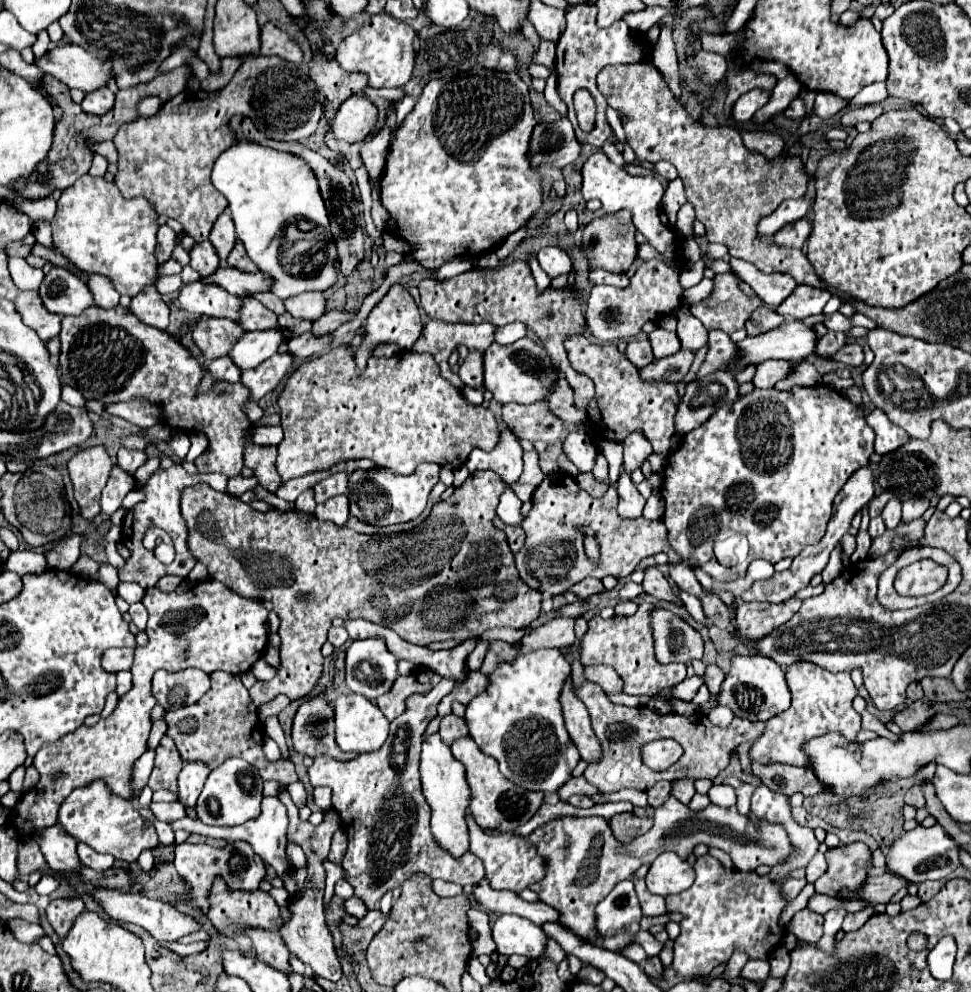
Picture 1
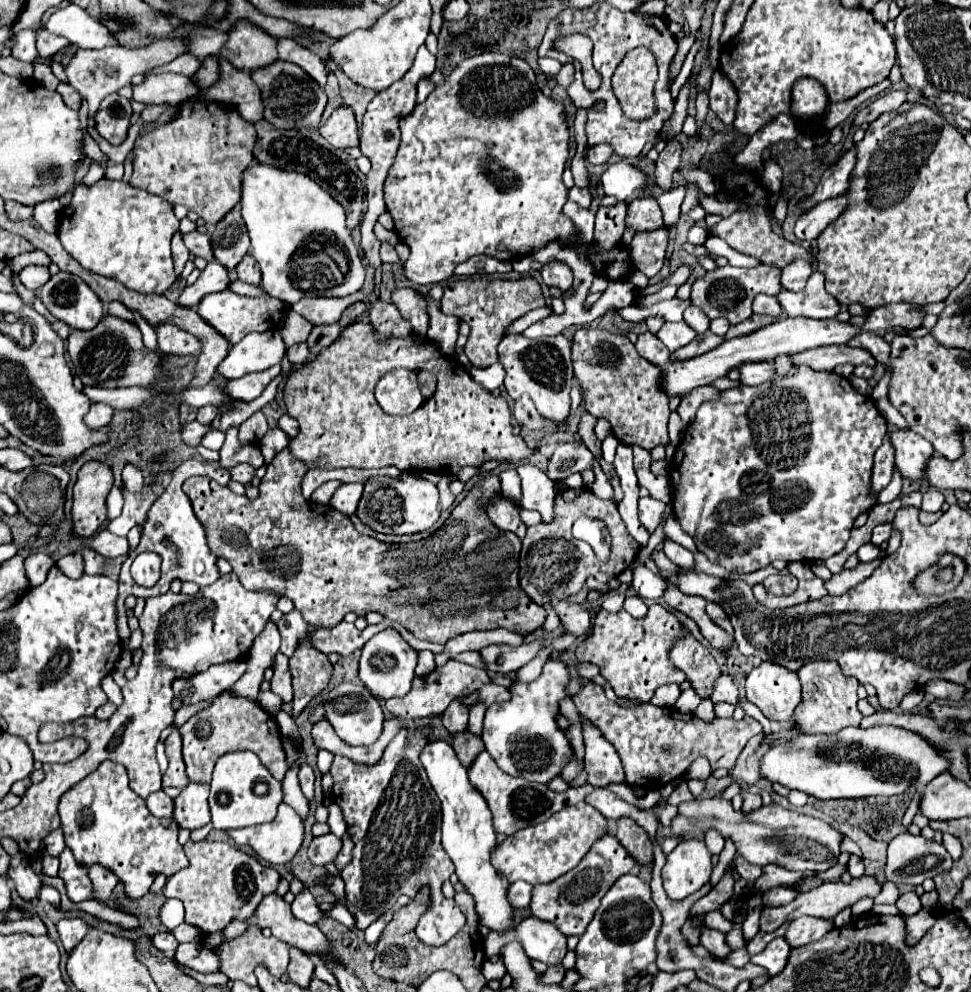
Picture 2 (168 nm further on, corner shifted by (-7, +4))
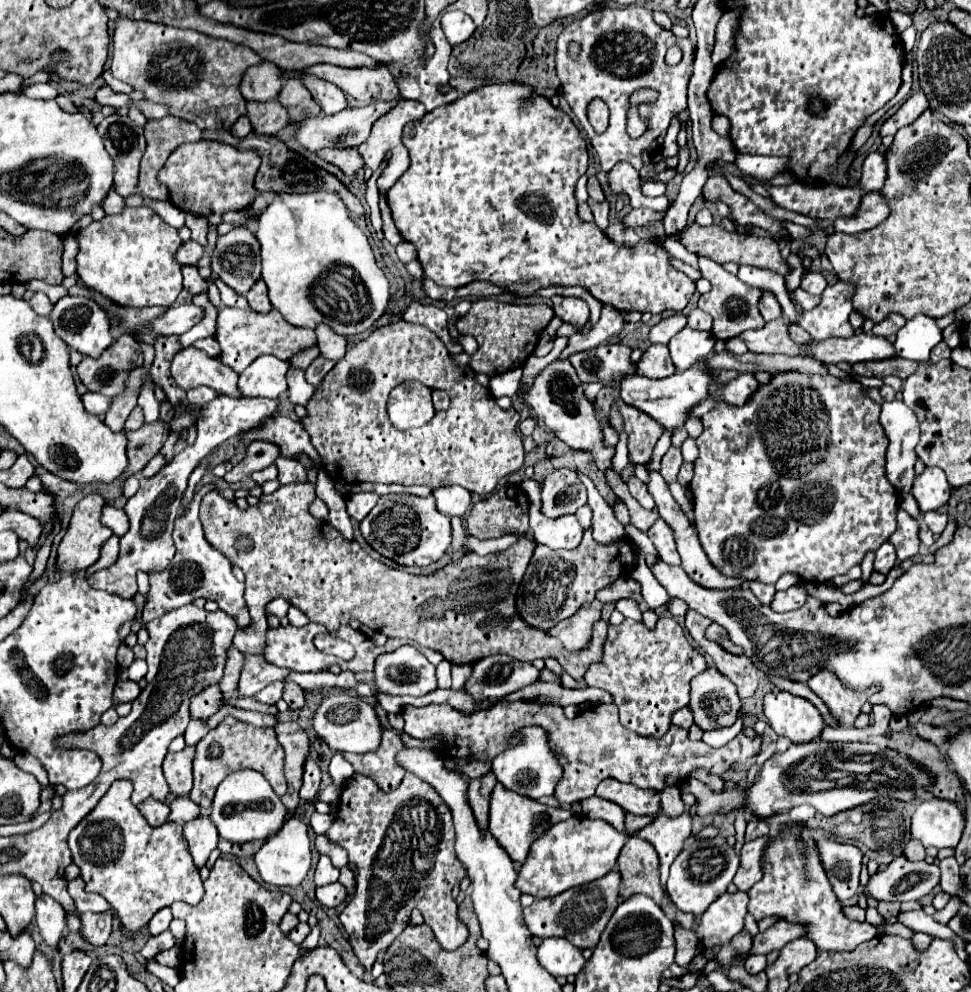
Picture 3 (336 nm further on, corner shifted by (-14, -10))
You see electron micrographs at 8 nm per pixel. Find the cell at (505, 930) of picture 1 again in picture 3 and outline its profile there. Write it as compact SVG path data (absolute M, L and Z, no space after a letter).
M564 938L542 940L538 946L538 960L552 976L576 976L586 964L582 950Z

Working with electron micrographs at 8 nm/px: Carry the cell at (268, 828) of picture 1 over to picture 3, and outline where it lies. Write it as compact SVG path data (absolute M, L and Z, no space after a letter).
M292 818L288 820L282 830L274 836L270 836L266 840L266 844L254 854L254 860L258 864L260 876L266 884L272 886L300 886L300 882L306 878L308 870L310 870L310 840L308 840L308 826L298 820Z

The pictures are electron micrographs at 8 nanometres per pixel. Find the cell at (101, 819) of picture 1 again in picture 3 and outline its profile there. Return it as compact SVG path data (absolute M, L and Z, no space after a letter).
M120 780L112 784L98 806L70 832L72 860L80 868L86 892L104 896L116 910L126 930L142 930L150 918L174 902L198 904L204 888L198 868L184 848L182 824L162 824L152 828L140 810L130 802L132 784Z

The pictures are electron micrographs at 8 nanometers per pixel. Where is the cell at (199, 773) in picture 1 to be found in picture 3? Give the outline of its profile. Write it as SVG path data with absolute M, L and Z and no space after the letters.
M200 816L200 820L192 820L192 824L184 824L182 832L188 852L194 858L196 868L202 868L210 856L210 852L218 844L218 832L216 826L210 824L208 816Z

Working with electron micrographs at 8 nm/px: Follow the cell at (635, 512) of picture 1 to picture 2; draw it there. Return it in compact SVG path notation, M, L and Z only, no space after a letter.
M651 496L639 498L639 520L649 532L653 532L655 526L659 524L663 510L665 510L665 504L659 500L655 500Z

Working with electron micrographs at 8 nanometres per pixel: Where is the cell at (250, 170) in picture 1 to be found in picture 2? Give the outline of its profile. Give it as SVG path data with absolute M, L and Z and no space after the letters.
M259 162L247 166L241 176L241 216L251 238L251 254L255 256L263 272L261 286L269 296L279 298L287 304L295 304L301 296L309 296L305 294L305 290L297 290L297 286L289 282L289 258L309 234L339 236L339 242L349 250L349 262L353 264L353 284L341 284L333 290L321 290L321 296L347 296L363 286L365 268L359 262L351 232L345 228L345 210L341 210L341 204L333 200L309 176Z

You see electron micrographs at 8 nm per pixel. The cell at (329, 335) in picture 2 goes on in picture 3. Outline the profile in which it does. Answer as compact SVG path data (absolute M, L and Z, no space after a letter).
M318 356L310 366L308 366L308 370L306 370L306 380L312 384L312 386L318 386L322 380L324 380L324 376L332 370L332 360L324 360L322 356Z

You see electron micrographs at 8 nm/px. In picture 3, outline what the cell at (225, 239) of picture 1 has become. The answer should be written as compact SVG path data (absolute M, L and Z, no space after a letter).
M234 228L218 238L212 252L212 272L236 290L246 294L260 280L260 244L246 228Z

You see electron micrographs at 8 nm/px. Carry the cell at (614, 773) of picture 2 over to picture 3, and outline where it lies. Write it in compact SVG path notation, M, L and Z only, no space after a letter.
M602 780L596 788L596 796L606 798L638 816L660 816L660 794L656 790L642 790L618 780Z

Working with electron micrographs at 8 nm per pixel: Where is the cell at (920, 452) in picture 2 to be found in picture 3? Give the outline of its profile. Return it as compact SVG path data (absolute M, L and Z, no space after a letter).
M926 468L912 486L912 494L922 512L932 512L944 506L950 498L952 486L948 484L944 470L940 468Z

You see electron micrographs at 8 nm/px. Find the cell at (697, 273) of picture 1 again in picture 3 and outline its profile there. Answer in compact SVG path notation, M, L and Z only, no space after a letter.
M676 314L670 318L660 320L652 330L650 330L650 342L660 342L660 344L668 344L670 338L680 332L686 326L686 316Z

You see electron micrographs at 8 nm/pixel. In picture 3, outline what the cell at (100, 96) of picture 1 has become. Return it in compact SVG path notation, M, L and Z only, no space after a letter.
M112 114L98 124L98 132L114 160L116 192L122 198L138 194L140 160L146 148L142 126L136 126L128 116Z

